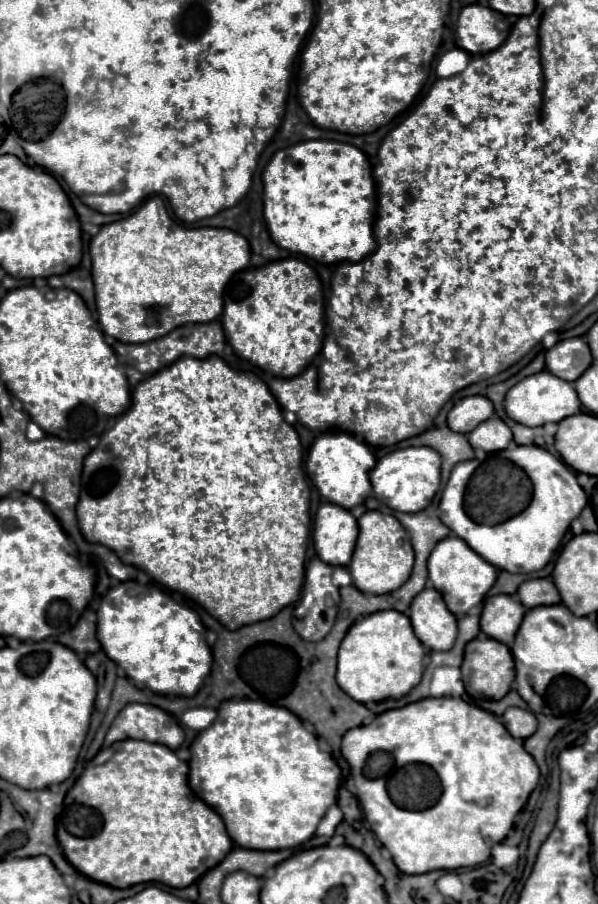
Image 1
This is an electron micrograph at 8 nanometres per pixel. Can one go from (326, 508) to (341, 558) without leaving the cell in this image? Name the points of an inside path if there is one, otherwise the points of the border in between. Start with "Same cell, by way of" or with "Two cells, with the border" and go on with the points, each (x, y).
Same cell, by way of (334, 512), (332, 551), (341, 557)

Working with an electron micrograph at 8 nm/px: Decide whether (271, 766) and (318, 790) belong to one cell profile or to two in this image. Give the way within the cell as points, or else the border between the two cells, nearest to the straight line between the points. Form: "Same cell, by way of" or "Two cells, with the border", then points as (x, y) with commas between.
Same cell, by way of (276, 781)

